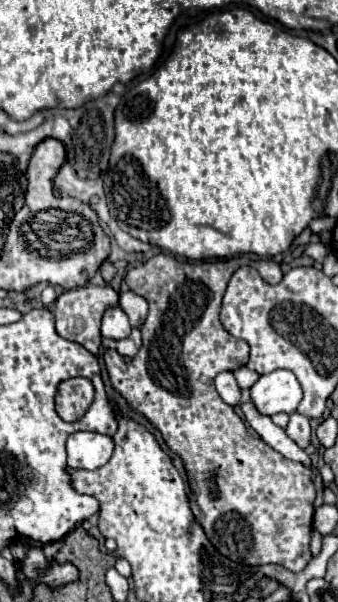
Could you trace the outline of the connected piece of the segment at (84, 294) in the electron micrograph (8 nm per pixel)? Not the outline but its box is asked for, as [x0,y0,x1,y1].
[54,285,118,353]

